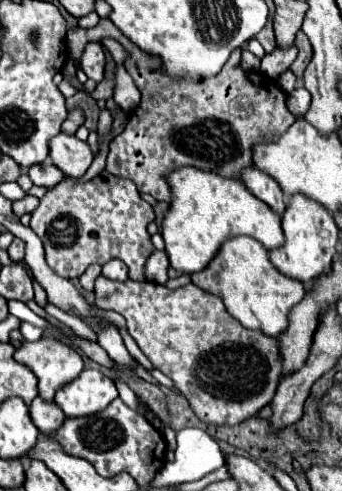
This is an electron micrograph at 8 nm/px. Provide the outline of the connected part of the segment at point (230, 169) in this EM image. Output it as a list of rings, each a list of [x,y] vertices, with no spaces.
[[[99,19],[93,29],[71,29],[67,33],[67,49],[73,59],[79,59],[85,45],[99,41],[99,37],[111,37],[119,41],[127,53],[125,69],[143,93],[141,103],[129,115],[125,131],[111,141],[107,157],[107,171],[131,179],[139,193],[149,193],[157,201],[171,201],[167,185],[167,173],[177,167],[193,165],[203,171],[213,171],[223,177],[241,179],[241,171],[251,167],[253,145],[263,137],[281,135],[295,123],[295,115],[287,109],[287,93],[277,81],[265,77],[265,73],[241,69],[241,49],[235,49],[225,63],[223,71],[201,83],[171,81],[159,71],[159,61],[139,51],[127,37],[117,31],[109,19]]]

